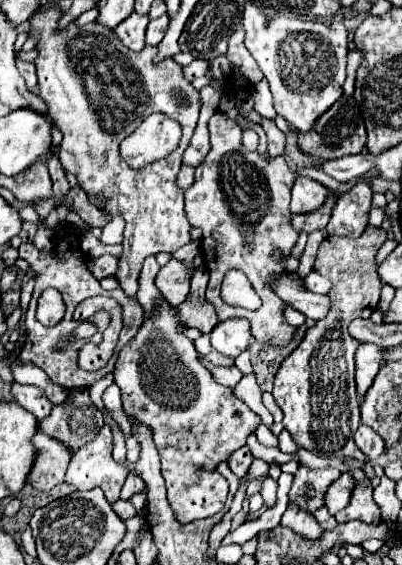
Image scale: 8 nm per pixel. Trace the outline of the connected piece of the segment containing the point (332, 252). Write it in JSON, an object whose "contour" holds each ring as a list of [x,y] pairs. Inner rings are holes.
{"contour":[[[368,227],[358,239],[326,237],[322,241],[314,263],[314,271],[328,277],[334,283],[332,291],[328,293],[328,297],[332,299],[332,311],[328,313],[326,319],[316,321],[316,325],[308,329],[302,343],[292,351],[290,357],[286,357],[286,361],[282,363],[280,371],[274,377],[272,395],[276,405],[284,413],[282,423],[286,431],[292,435],[298,447],[304,447],[320,457],[336,457],[336,459],[350,457],[358,461],[362,461],[364,457],[364,453],[360,453],[360,449],[354,445],[354,433],[360,425],[360,407],[358,407],[356,385],[354,385],[354,351],[358,347],[358,341],[350,337],[348,323],[354,321],[356,317],[370,317],[372,311],[376,311],[378,307],[382,283],[376,273],[376,251],[382,247],[384,241],[386,241],[386,231],[374,229],[374,227]]]}

